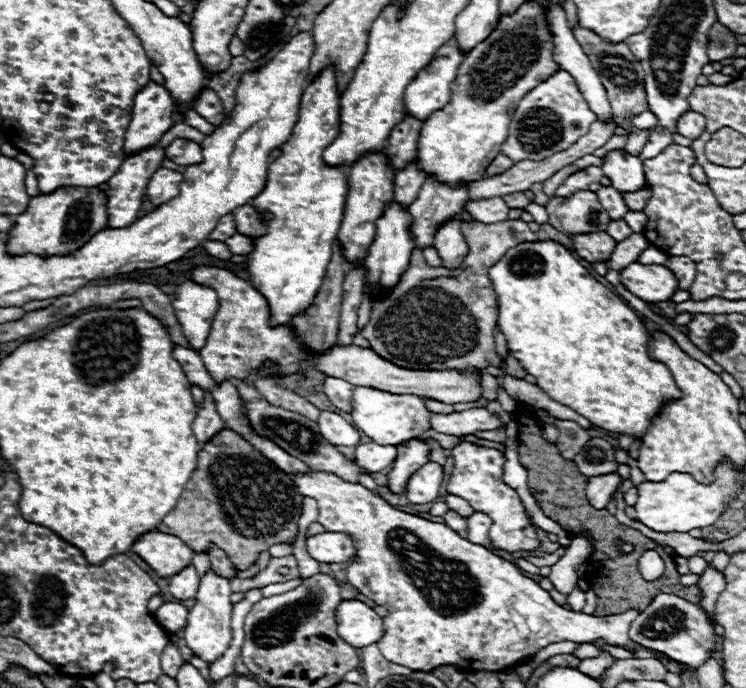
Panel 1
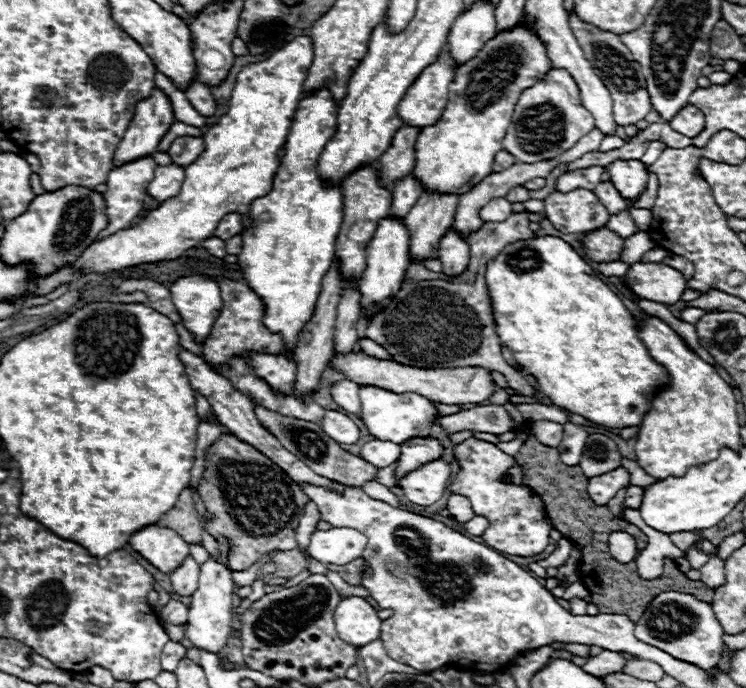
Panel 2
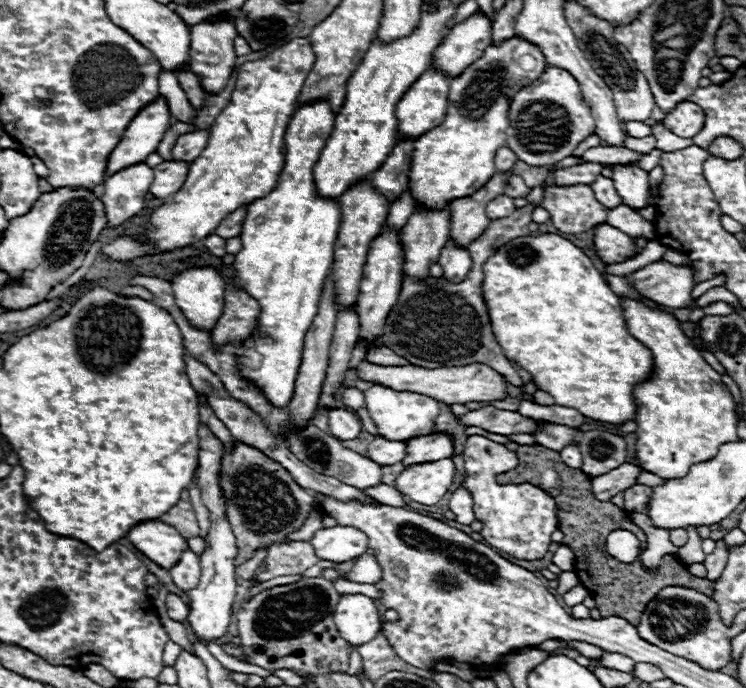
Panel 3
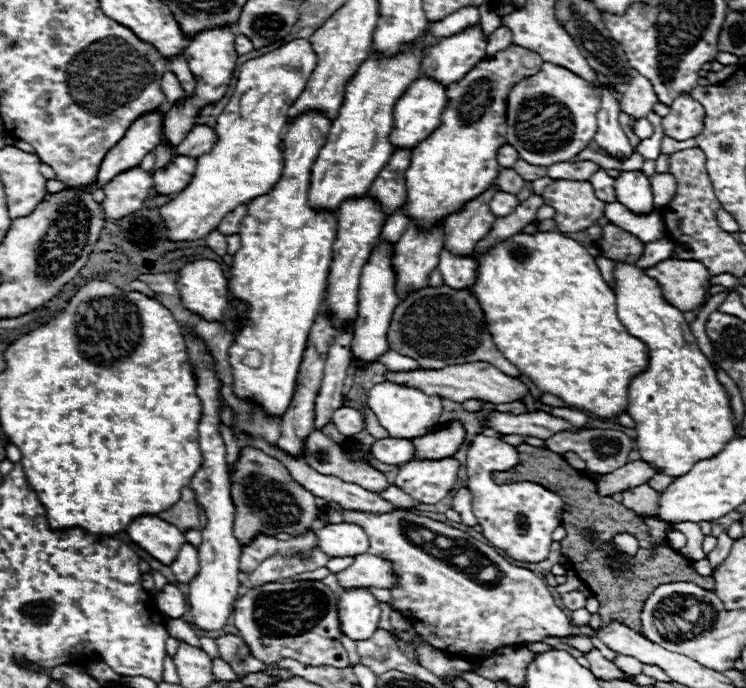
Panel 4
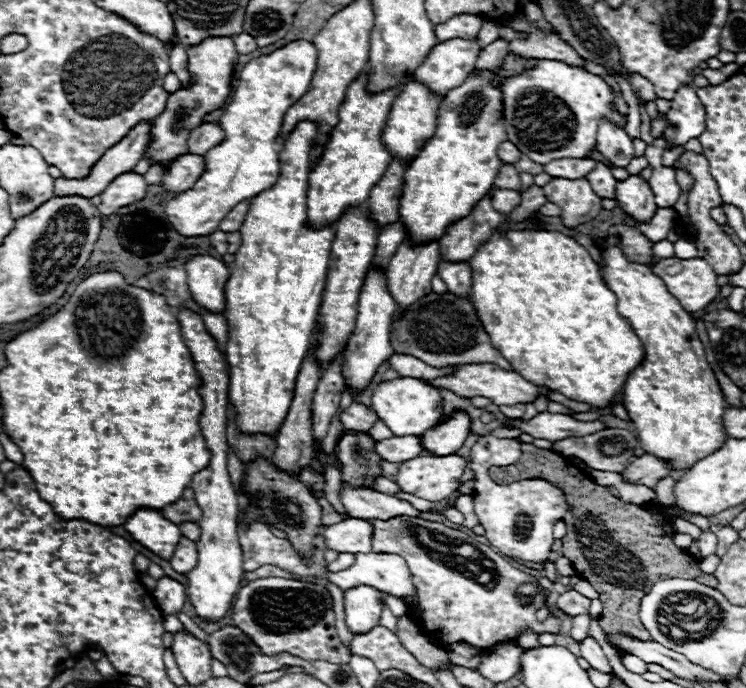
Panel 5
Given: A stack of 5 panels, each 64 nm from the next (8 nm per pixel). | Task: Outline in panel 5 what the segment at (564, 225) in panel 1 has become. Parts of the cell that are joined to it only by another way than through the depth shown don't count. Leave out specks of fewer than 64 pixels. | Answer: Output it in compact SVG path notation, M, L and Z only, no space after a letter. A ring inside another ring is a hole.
M552 178L544 186L544 196L548 202L556 204L562 210L560 218L566 228L586 224L594 220L602 210L602 198L596 196L586 178Z

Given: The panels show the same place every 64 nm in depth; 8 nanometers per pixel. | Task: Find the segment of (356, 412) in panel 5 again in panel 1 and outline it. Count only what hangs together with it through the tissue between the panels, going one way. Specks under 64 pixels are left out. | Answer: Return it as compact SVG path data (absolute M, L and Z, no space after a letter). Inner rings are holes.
M320 412L318 428L332 446L356 446L360 440L360 432L336 412Z

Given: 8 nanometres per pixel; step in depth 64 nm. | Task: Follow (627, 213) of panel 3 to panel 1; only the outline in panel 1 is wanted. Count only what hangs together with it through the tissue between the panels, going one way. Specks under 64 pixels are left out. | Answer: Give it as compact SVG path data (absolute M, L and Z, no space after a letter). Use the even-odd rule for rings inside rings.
M610 220L610 224L608 224L608 230L606 230L612 238L616 238L616 242L622 242L622 240L626 240L630 234L632 234L632 230L628 228L628 224L624 222L624 220Z

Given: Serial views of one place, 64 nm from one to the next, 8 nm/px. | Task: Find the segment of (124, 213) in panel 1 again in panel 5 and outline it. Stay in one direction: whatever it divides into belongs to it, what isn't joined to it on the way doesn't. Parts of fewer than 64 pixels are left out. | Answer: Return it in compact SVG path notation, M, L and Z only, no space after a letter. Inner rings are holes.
M124 172L106 186L106 190L102 192L102 204L98 206L98 210L104 216L110 216L112 212L116 212L116 208L124 208L124 206L134 204L136 200L144 198L146 188L148 188L148 184L142 174Z

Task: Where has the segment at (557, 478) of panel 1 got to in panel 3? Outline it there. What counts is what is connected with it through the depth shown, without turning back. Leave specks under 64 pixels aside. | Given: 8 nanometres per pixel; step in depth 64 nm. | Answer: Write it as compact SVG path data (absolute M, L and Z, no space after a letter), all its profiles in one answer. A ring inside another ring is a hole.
M540 444L520 446L518 460L520 460L518 476L506 478L506 480L508 482L530 482L530 484L542 488L544 492L548 492L556 500L558 528L566 536L564 544L568 544L576 556L574 572L576 572L580 584L584 584L584 588L588 588L588 592L592 592L592 598L596 600L596 608L600 610L602 616L622 616L630 624L638 626L648 600L652 600L652 596L656 596L656 592L660 592L660 588L666 588L666 586L696 588L698 592L712 596L712 582L706 578L692 576L688 572L688 568L674 556L664 556L660 570L656 574L648 574L640 562L624 564L624 562L618 562L614 556L610 556L606 552L606 536L612 530L632 532L640 540L640 548L646 548L646 534L618 506L614 506L612 502L596 500L590 490L590 478L580 468L566 466L560 460L558 452L544 448Z

